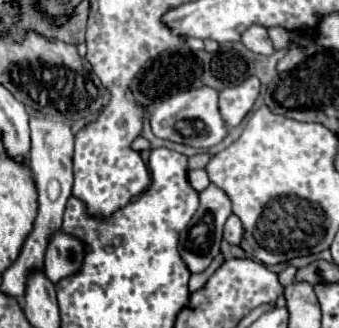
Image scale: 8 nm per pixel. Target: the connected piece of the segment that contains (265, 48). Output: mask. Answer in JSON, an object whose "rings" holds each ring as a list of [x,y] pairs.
{"rings":[[[251,25],[243,37],[241,37],[241,43],[251,49],[253,53],[259,53],[259,55],[271,55],[275,49],[273,49],[273,43],[267,35],[267,29],[261,27],[261,25]]]}

